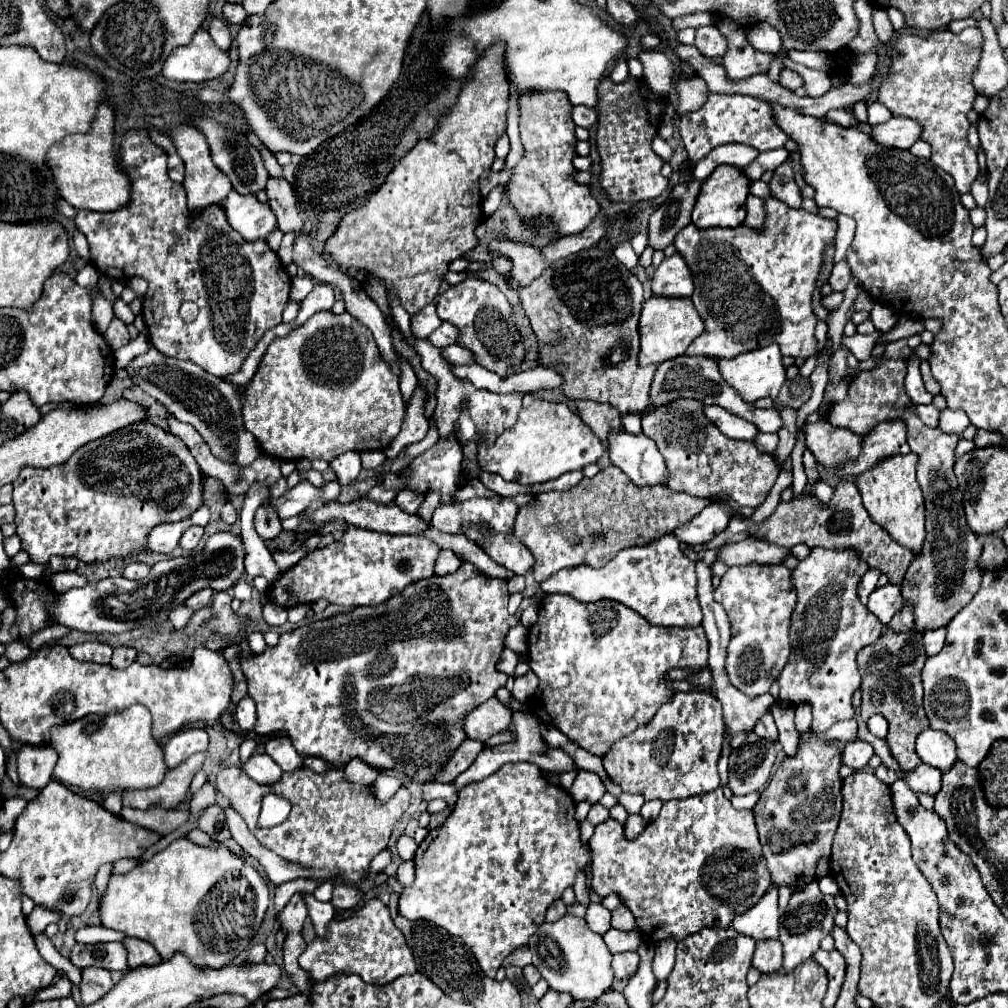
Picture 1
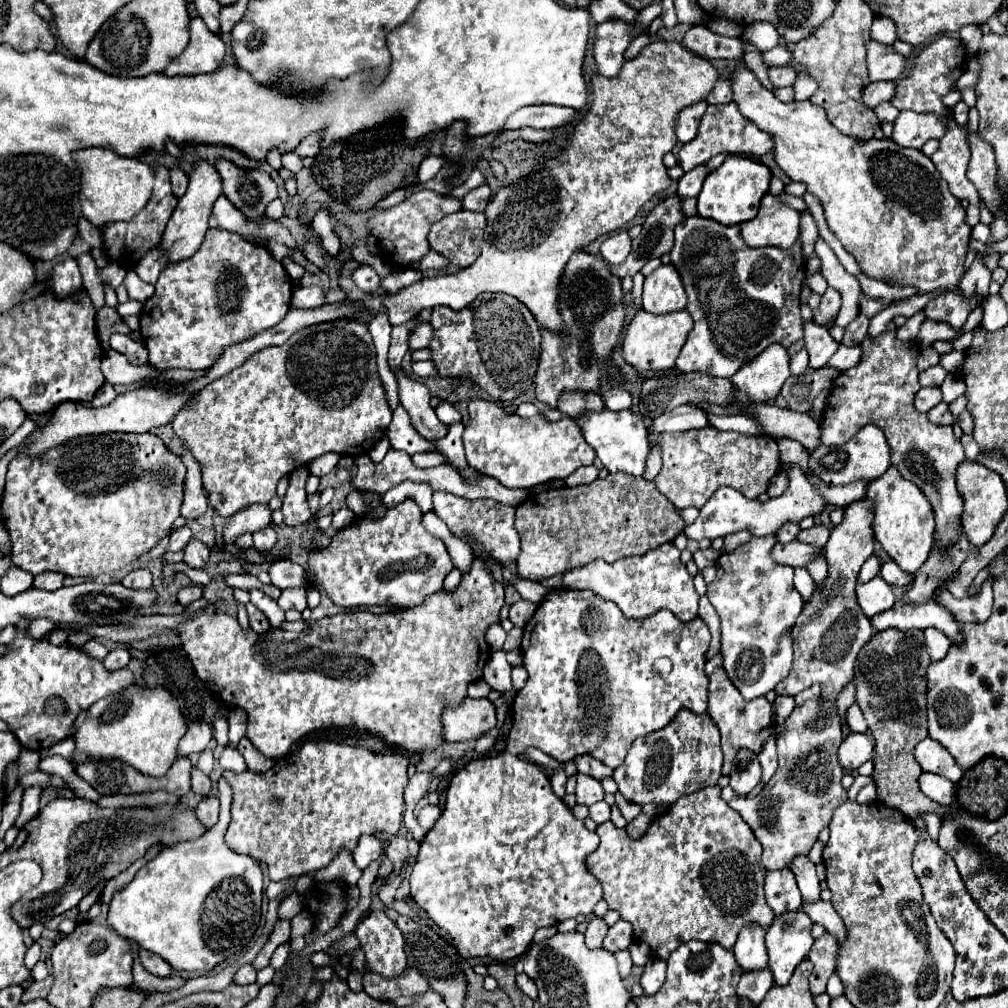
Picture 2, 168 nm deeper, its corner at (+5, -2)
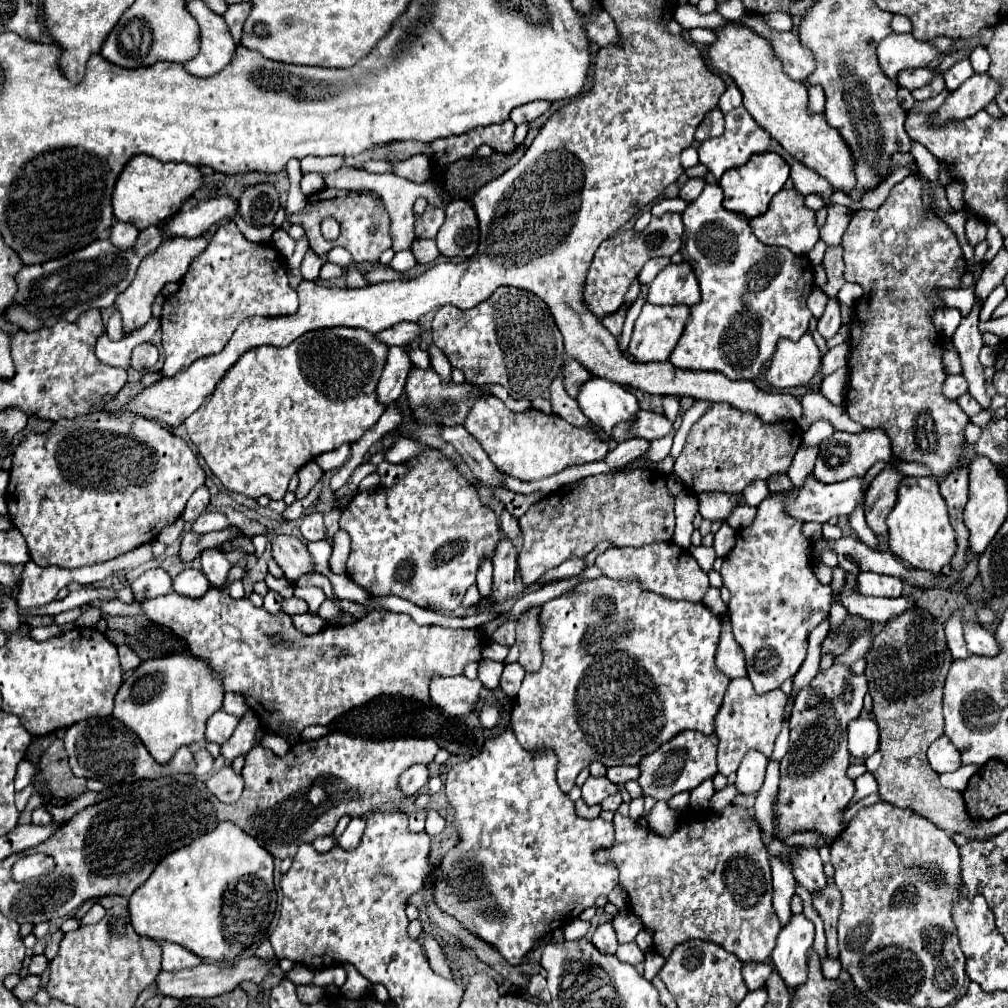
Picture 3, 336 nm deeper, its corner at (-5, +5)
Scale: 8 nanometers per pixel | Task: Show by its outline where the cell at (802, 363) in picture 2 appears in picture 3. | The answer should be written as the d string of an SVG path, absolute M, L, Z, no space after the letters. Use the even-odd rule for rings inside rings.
M830 298L822 318L818 320L818 332L828 340L840 330L840 324L842 324L840 322L840 304L836 298Z

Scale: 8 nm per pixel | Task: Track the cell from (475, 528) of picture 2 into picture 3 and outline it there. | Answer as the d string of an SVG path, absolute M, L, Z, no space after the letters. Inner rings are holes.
M504 510L502 516L500 516L500 528L502 528L502 532L504 532L510 540L514 540L514 538L520 534L518 520L516 520L508 510Z

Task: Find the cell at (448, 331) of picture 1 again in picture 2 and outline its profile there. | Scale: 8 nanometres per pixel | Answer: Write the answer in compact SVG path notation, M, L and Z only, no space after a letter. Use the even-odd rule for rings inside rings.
M428 323L418 325L410 335L410 351L424 349L430 345L430 341L432 341L432 325L428 325Z

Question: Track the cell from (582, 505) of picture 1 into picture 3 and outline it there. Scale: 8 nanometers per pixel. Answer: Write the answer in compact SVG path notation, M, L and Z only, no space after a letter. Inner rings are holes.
M634 470L630 474L602 474L588 476L574 486L562 488L550 494L546 500L534 504L524 516L520 516L520 528L524 534L524 544L518 554L518 572L524 586L538 582L548 570L560 566L562 562L578 556L584 558L602 540L610 540L616 546L644 546L658 540L672 540L674 534L674 498L668 494L666 478L662 474L652 474L652 470Z

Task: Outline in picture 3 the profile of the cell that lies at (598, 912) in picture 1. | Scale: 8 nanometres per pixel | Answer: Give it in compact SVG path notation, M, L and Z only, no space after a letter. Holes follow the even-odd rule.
M610 922L600 924L592 936L592 944L602 952L602 954L616 954L618 948L618 940L616 940L616 932L612 928Z

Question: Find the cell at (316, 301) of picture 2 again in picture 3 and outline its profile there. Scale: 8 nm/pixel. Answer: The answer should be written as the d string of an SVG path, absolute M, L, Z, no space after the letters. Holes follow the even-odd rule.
M350 270L350 272L346 274L346 280L348 280L348 288L364 288L364 286L370 284L368 274L356 272L356 270Z

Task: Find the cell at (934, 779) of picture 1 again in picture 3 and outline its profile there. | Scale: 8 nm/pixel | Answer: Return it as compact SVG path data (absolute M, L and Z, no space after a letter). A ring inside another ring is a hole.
M960 766L958 770L950 772L950 774L940 774L940 782L942 786L946 788L952 788L952 790L958 790L962 792L966 788L966 782L970 780L970 776L976 772L978 768L976 766Z

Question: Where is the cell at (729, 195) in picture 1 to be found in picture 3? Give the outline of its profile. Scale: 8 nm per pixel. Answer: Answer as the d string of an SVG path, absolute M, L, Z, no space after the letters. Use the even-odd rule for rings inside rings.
M772 152L752 156L744 166L724 172L720 180L720 186L724 190L724 208L734 214L742 214L746 218L756 218L768 210L772 196L782 190L788 176L790 176L790 166L782 156Z

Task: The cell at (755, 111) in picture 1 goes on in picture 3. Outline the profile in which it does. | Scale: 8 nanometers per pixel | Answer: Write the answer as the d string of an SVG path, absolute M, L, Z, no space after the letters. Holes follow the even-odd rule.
M742 106L724 114L724 120L726 120L726 132L718 138L704 140L698 148L700 162L714 174L716 180L720 180L726 170L746 164L750 160L750 156L764 154L768 150L768 144L770 144L770 136L754 122L754 118L750 118L750 114Z

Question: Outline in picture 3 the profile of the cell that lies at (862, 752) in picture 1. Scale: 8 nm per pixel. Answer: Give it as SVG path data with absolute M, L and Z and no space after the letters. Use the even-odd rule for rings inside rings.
M870 716L856 718L848 724L848 750L854 758L868 758L878 750L878 726Z

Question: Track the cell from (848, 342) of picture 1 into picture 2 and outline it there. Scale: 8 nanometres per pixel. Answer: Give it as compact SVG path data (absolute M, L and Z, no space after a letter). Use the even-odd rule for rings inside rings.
M804 321L804 343L810 355L810 369L820 369L838 351L840 343L830 337L824 327Z

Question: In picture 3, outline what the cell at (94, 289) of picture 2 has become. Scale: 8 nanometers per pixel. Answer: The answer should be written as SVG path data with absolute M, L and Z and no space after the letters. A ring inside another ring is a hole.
M223 218L218 221L218 224L210 226L208 232L204 232L202 236L198 238L172 238L168 242L164 242L154 254L150 254L148 258L142 260L140 268L138 268L138 274L134 278L134 282L128 286L126 292L122 292L116 300L116 310L122 314L122 328L124 328L124 334L128 336L130 332L146 326L146 322L152 318L152 304L156 300L156 296L162 292L162 288L168 284L168 282L180 282L182 276L186 274L192 258L196 258L210 242L212 234L218 230L220 224L226 224L229 222L228 218Z

